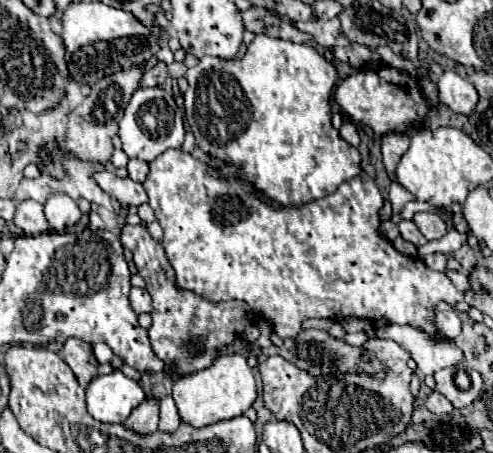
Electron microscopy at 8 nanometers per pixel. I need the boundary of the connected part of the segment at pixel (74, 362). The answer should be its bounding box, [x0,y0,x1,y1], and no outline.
[63,338,97,388]

